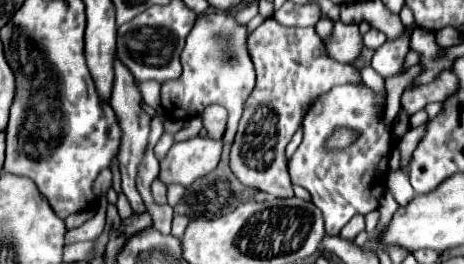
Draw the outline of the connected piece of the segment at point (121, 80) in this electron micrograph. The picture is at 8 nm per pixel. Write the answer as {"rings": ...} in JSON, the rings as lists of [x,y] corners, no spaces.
{"rings":[[[116,59],[114,63],[114,87],[112,87],[112,97],[110,97],[110,107],[114,109],[116,113],[116,121],[122,129],[122,139],[120,139],[120,149],[118,149],[118,161],[120,161],[120,173],[122,173],[122,191],[124,195],[128,197],[134,213],[144,213],[146,207],[142,203],[142,197],[140,193],[136,191],[136,169],[138,169],[138,163],[144,155],[144,149],[148,145],[148,133],[150,133],[150,115],[146,115],[142,109],[140,109],[140,93],[136,89],[136,81],[134,77],[130,75],[130,71]]]}

